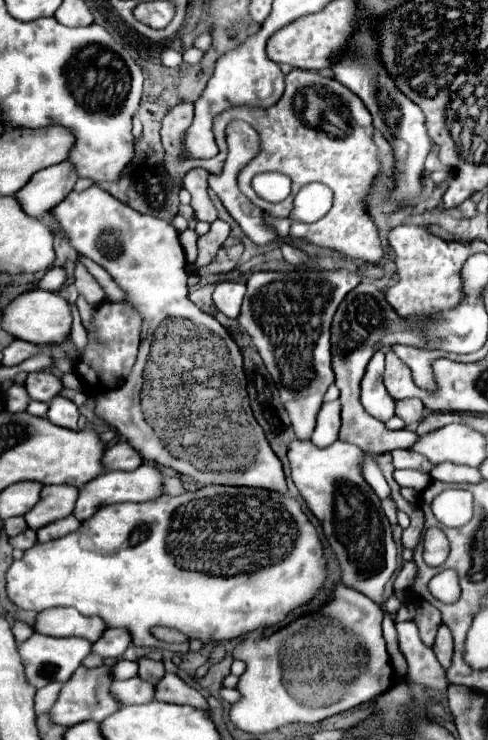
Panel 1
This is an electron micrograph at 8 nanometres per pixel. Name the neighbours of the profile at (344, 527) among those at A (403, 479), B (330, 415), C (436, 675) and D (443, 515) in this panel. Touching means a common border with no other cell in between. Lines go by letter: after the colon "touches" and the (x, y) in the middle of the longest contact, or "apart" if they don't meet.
A: apart
B: touches (322, 447)
C: touches (396, 634)
D: apart

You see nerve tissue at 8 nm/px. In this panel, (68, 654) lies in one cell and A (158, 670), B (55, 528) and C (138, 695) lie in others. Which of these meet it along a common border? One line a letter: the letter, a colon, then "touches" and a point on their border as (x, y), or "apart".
A: apart
B: apart
C: apart

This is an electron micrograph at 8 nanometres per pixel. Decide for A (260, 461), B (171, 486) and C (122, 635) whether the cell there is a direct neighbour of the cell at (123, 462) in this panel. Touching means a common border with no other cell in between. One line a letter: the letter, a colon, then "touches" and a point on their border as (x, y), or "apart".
A: touches (135, 448)
B: apart
C: apart

